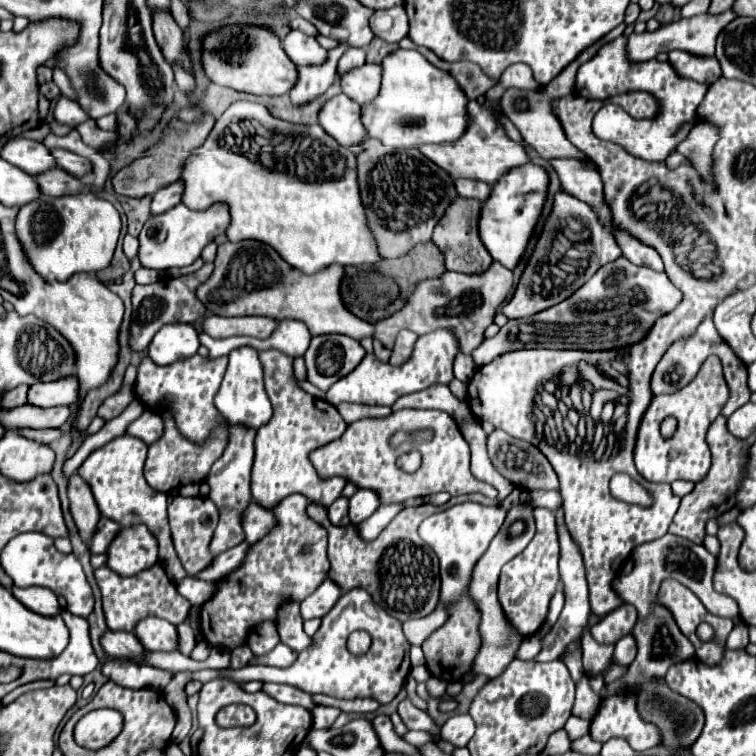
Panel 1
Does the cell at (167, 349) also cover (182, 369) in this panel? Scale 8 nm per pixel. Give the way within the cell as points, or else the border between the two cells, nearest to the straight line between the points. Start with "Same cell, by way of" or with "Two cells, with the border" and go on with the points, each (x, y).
Two cells, with the border (145, 354), (148, 356), (148, 359), (152, 360), (152, 363), (159, 366), (166, 366), (198, 354)

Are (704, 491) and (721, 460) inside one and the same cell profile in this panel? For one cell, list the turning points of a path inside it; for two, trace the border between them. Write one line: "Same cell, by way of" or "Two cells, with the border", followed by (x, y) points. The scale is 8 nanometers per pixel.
Same cell, by way of (713, 476)

